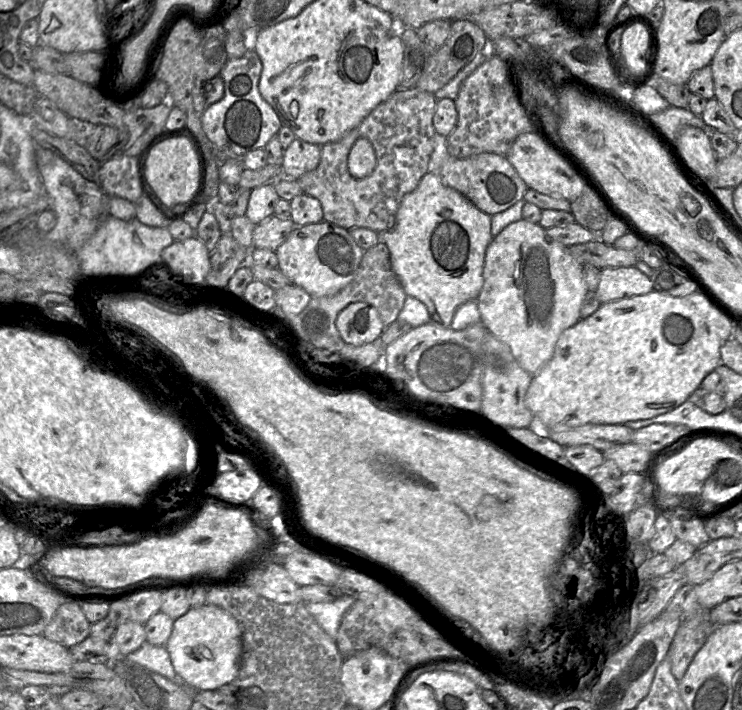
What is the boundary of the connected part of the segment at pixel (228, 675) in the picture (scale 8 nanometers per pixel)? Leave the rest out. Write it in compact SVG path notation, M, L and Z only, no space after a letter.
M211 604L191 607L187 613L174 620L172 633L165 645L174 670L183 683L196 691L217 690L233 681L240 669L242 636L237 620L226 610Z

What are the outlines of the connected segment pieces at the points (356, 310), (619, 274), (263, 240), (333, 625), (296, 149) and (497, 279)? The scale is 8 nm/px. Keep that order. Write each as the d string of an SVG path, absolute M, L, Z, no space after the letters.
M366 302L348 304L335 324L343 341L354 346L373 342L385 329L377 309Z
M635 266L601 269L596 296L601 304L653 291L651 279Z
M272 215L255 226L252 248L266 248L275 251L290 236L295 227L291 218Z
M342 595L332 602L307 602L305 606L322 629L336 641L342 617L355 600L350 595Z
M295 138L283 151L282 173L287 178L297 179L314 170L320 157L321 146Z
M522 218L506 226L488 245L483 268L483 285L477 297L480 322L489 333L510 348L520 367L534 375L552 358L562 332L580 320L580 308L586 293L584 265L570 253L569 247L548 237L539 224Z

